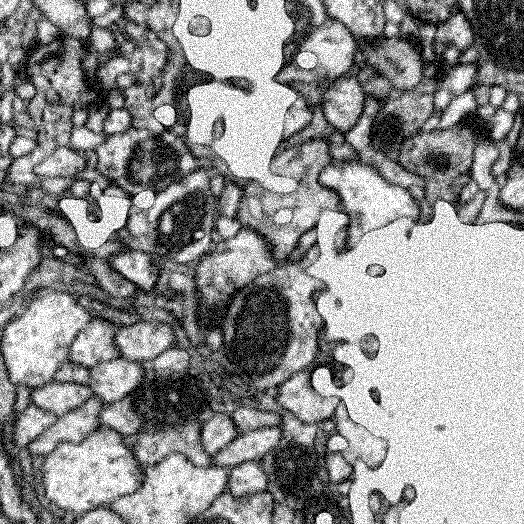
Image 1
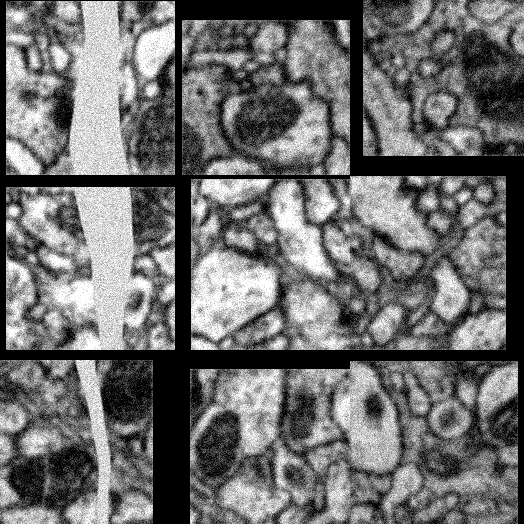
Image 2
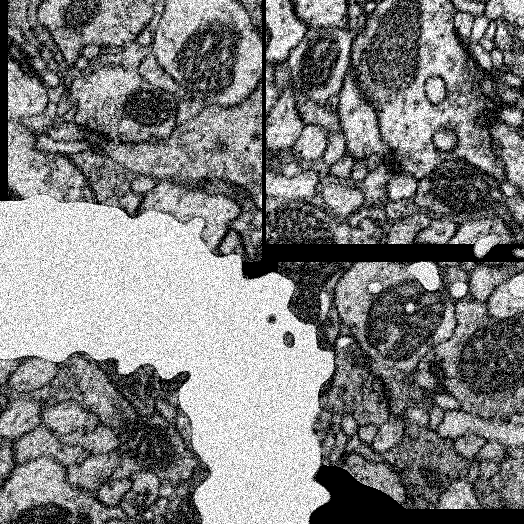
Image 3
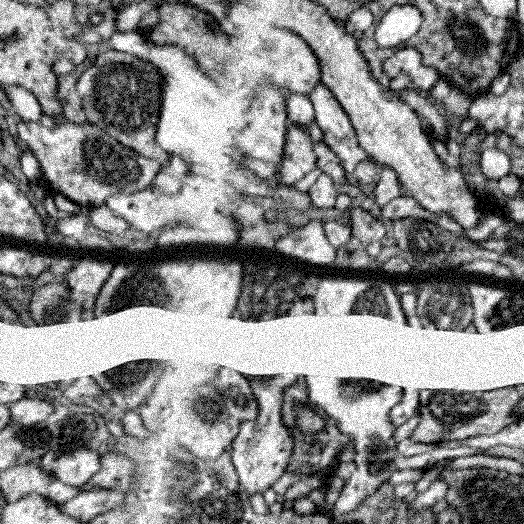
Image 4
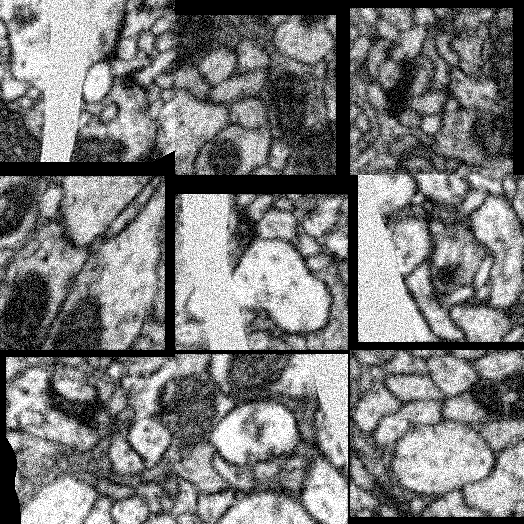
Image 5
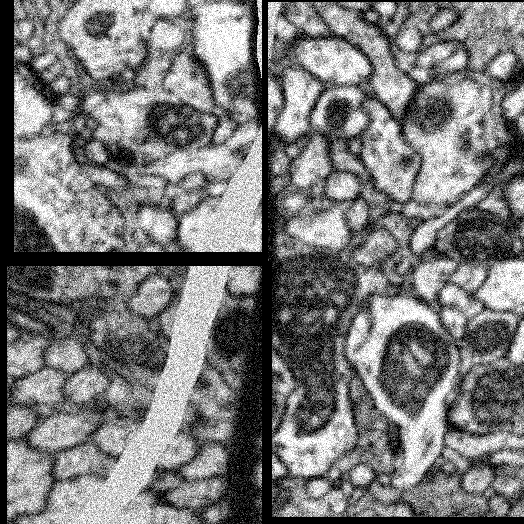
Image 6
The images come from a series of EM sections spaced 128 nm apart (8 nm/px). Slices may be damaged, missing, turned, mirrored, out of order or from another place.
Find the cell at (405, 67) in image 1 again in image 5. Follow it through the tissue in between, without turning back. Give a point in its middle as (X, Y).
(497, 222)

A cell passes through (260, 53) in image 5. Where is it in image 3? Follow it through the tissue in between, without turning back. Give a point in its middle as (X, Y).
(102, 440)

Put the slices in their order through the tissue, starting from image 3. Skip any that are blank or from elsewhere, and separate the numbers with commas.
3, 6, 4, 2, 5, 1

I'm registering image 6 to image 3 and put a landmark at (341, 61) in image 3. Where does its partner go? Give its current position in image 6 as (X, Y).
(366, 123)

